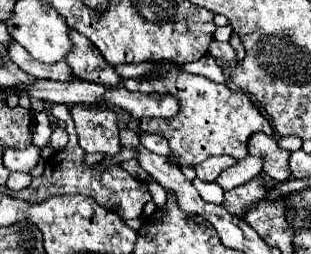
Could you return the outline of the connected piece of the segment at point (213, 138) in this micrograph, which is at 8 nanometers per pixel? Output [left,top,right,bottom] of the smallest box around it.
[124,60,274,166]

